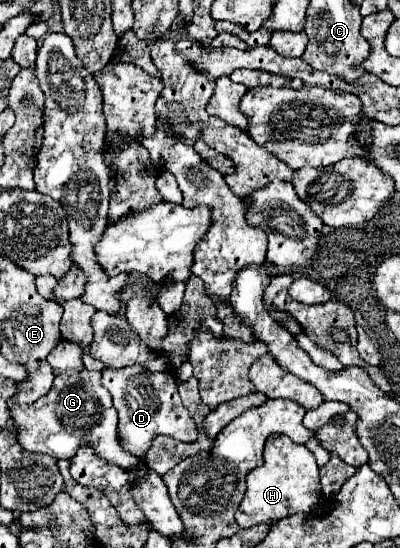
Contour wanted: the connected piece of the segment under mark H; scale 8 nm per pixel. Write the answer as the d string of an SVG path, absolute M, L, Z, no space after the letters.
M276 436L266 442L264 464L246 476L246 486L246 496L236 510L236 522L240 528L274 522L298 512L310 512L322 496L314 454L306 446L296 444L284 436Z

